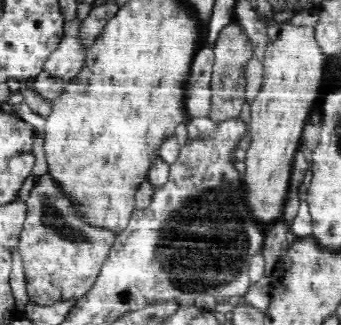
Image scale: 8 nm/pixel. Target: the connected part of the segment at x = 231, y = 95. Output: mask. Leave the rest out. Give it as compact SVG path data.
M233 20L223 27L214 44L214 65L212 68L212 105L210 118L213 120L225 120L227 116L239 116L241 106L246 102L246 82L243 76L245 62L254 55L251 40L243 33L236 21Z

